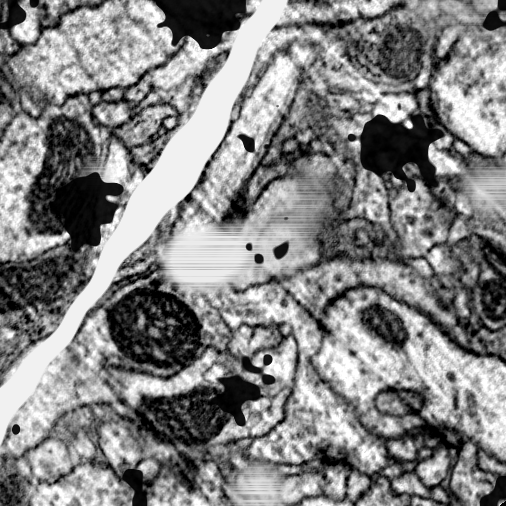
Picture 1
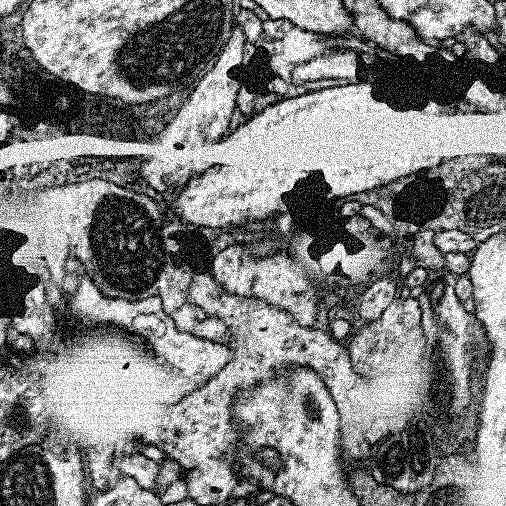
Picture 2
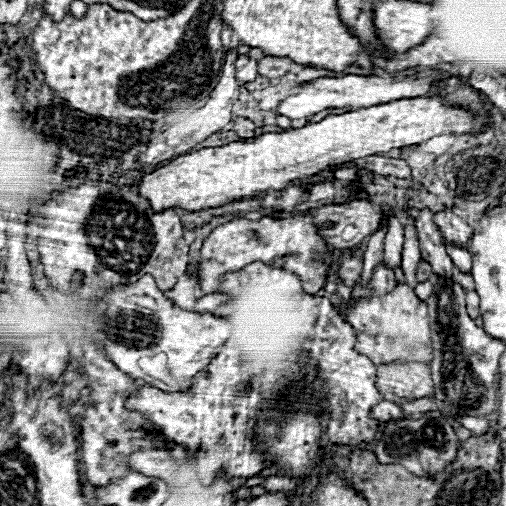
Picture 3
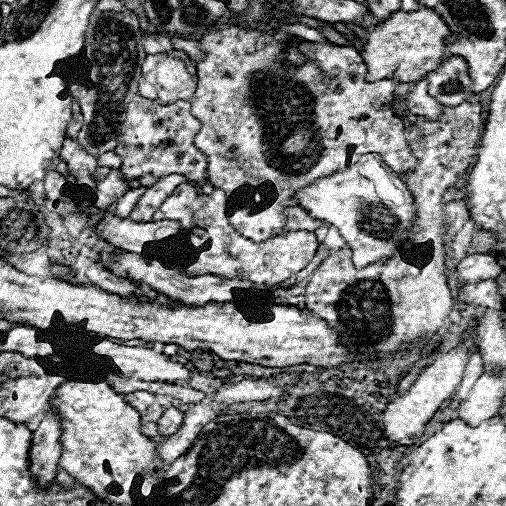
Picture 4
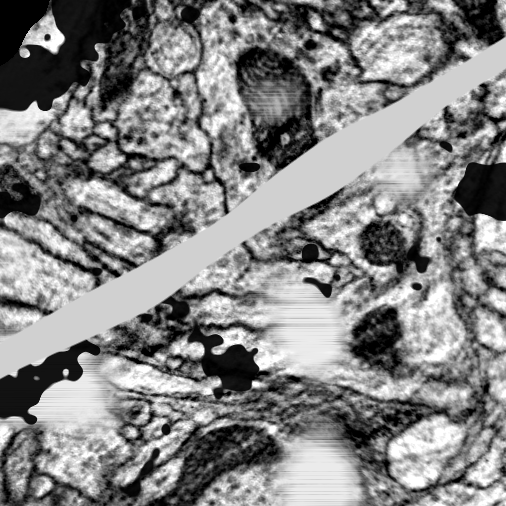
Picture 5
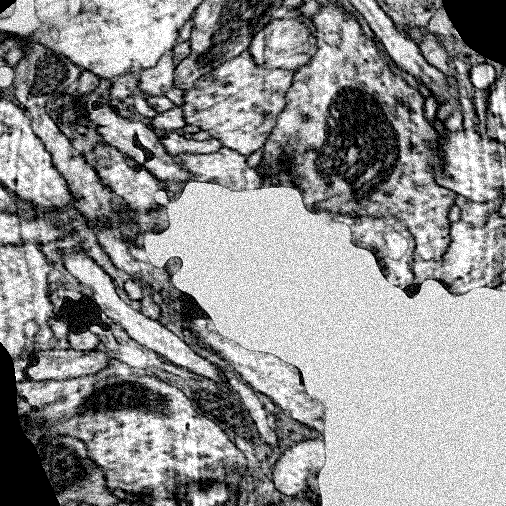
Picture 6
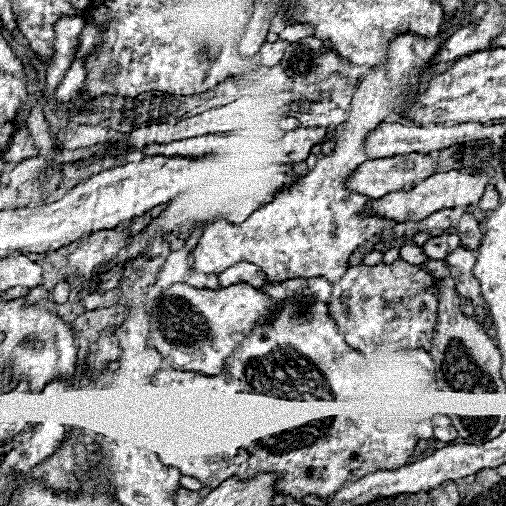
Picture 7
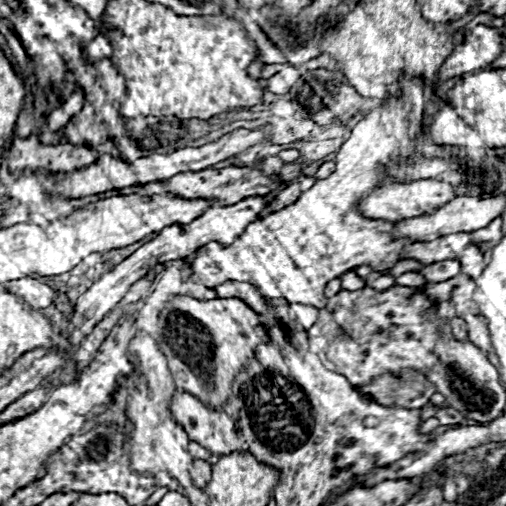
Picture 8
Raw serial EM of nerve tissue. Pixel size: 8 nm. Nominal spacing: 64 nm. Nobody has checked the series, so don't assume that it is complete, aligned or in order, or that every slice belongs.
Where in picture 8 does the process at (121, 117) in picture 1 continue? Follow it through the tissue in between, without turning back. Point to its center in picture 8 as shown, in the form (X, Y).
(280, 83)

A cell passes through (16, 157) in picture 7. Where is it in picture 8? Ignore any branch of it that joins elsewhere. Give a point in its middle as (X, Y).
(22, 154)

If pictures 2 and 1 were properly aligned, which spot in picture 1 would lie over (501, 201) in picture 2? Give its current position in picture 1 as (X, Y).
(402, 43)

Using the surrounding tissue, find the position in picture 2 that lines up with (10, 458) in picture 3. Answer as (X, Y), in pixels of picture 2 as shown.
(21, 466)

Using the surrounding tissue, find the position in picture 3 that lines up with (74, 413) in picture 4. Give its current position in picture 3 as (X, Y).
(334, 27)

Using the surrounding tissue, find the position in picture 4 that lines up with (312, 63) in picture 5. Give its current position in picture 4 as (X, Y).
(321, 69)

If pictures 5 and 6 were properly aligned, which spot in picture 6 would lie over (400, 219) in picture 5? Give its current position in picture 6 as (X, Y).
(397, 272)

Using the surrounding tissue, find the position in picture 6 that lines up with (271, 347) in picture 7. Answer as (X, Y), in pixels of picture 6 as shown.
(334, 174)

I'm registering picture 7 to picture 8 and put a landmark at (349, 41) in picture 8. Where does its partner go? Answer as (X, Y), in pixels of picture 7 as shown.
(345, 7)

